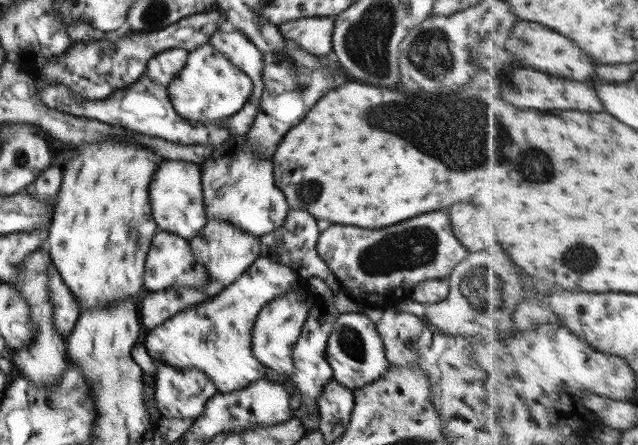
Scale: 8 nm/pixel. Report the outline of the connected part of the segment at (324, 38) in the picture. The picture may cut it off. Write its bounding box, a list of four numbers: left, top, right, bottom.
[279,16,334,57]

